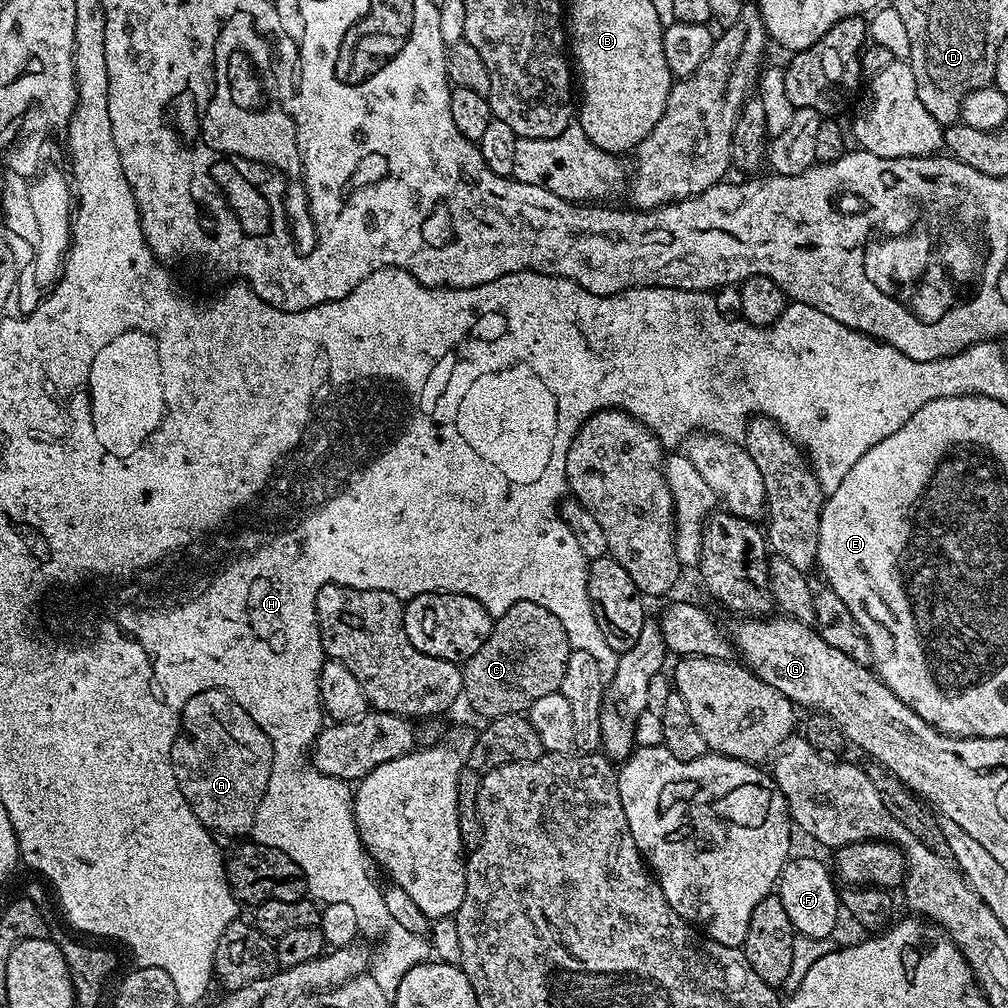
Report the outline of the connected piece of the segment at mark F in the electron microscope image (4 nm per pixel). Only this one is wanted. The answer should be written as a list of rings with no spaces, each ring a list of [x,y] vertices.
[[[793,855],[784,864],[780,879],[774,885],[774,892],[780,897],[782,907],[799,935],[813,936],[816,940],[831,937],[831,932],[835,930],[840,916],[842,917],[840,892],[836,888],[834,876],[833,880],[827,866],[812,856]]]

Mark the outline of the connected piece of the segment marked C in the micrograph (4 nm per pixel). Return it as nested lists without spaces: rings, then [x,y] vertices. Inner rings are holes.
[[[523,600],[506,614],[495,617],[490,634],[482,646],[469,660],[463,661],[464,674],[463,699],[468,699],[468,704],[483,718],[495,718],[498,716],[515,716],[527,713],[529,706],[538,702],[538,698],[545,694],[554,694],[560,691],[562,674],[566,674],[566,662],[574,651],[572,643],[568,641],[566,626],[546,606],[538,606],[538,602]]]

